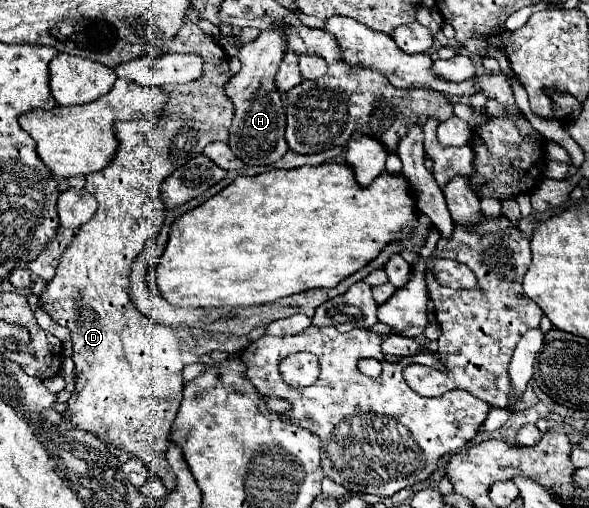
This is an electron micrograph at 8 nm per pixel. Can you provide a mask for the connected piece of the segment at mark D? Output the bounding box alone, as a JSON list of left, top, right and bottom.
[41,18,249,490]

